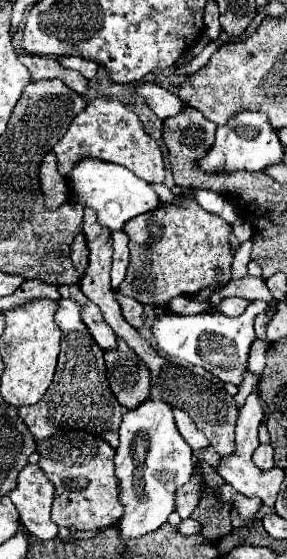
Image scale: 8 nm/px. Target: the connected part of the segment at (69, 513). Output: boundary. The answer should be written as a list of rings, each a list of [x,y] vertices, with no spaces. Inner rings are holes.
[[[89,433],[53,435],[37,445],[41,453],[39,467],[55,483],[55,501],[51,519],[59,527],[75,527],[79,531],[99,531],[119,523],[123,517],[123,505],[117,497],[115,481],[115,451],[101,437]]]

